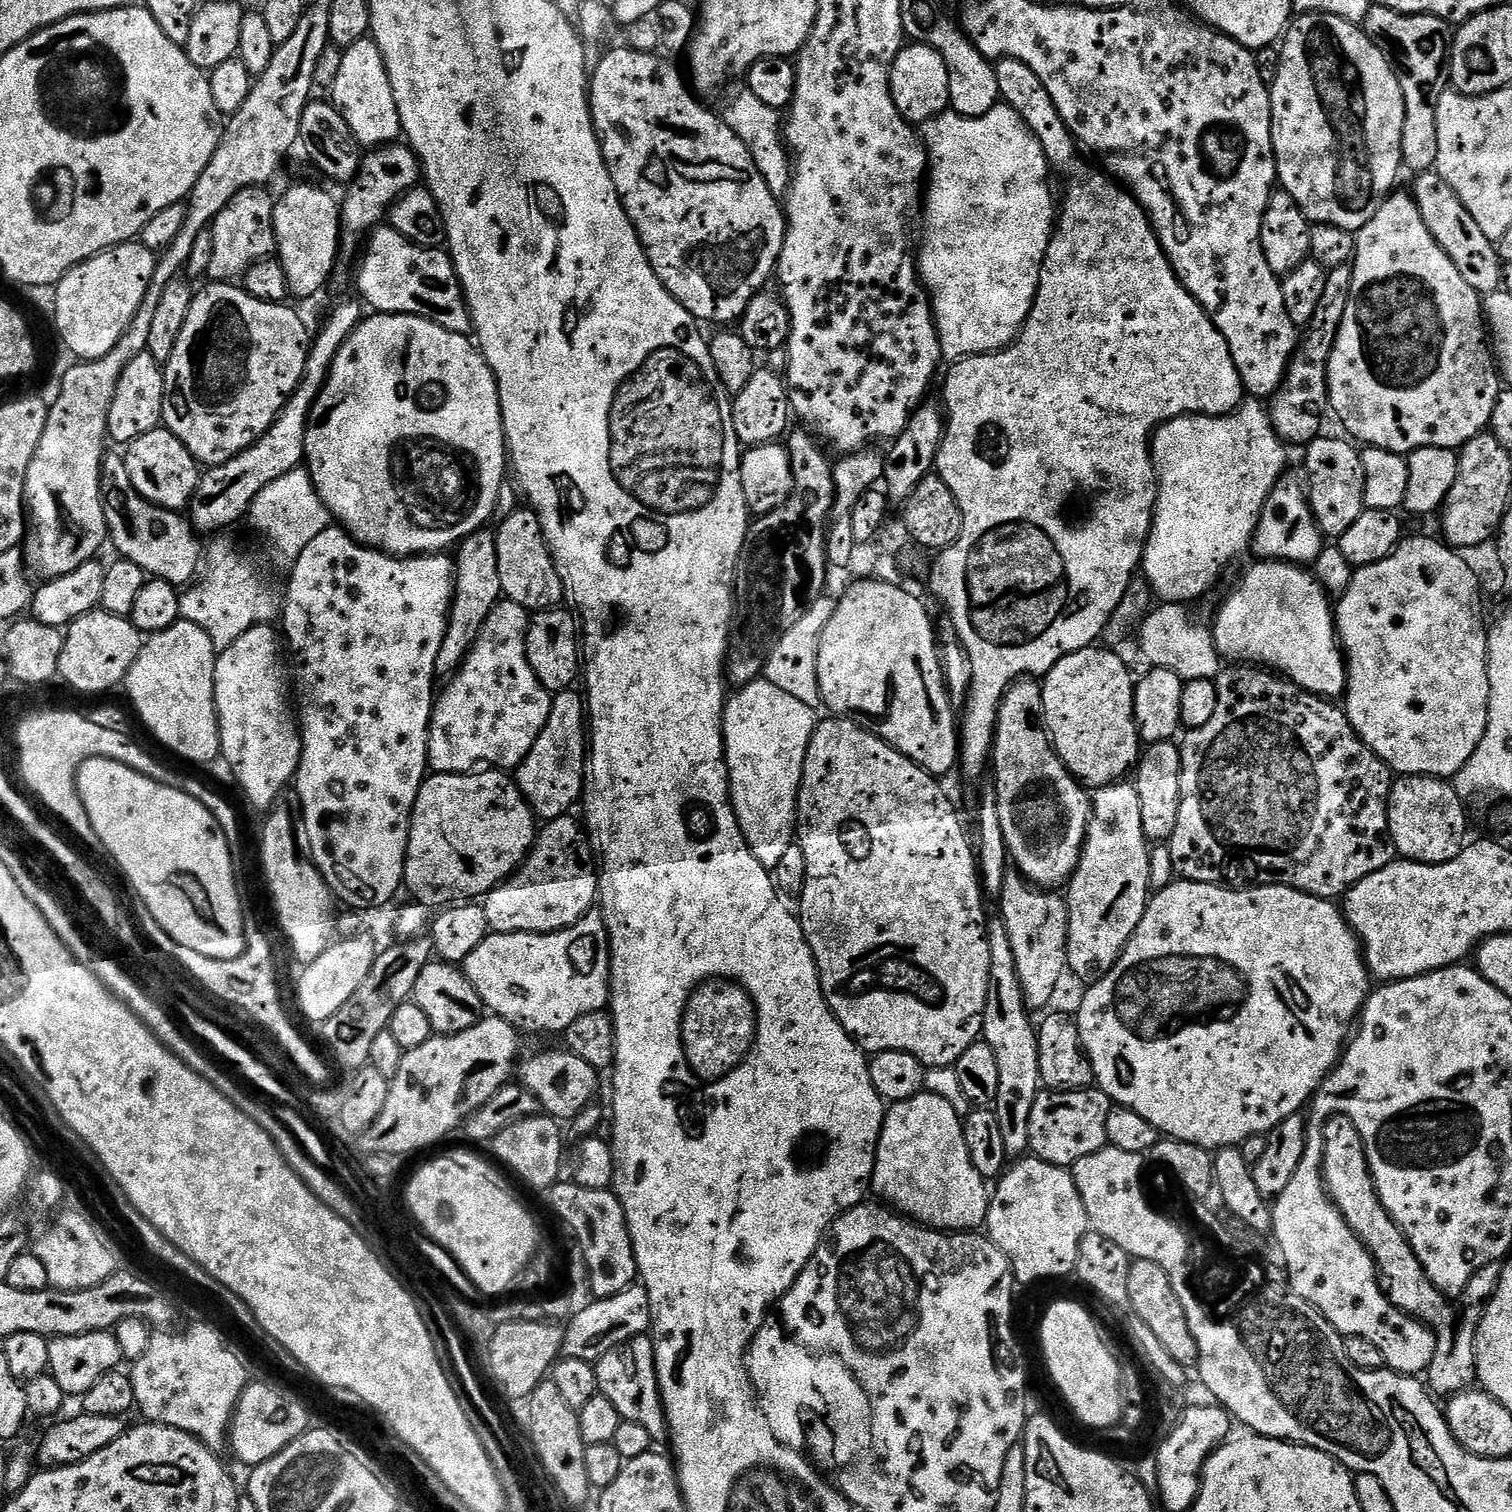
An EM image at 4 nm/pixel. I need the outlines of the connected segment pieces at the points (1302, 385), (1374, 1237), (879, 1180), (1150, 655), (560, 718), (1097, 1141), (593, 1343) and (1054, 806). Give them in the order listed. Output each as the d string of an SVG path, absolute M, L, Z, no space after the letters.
M1347 263L1337 268L1327 269L1326 290L1322 290L1322 302L1318 302L1318 310L1314 314L1312 323L1307 325L1305 334L1299 341L1297 350L1288 363L1288 372L1284 375L1284 382L1281 384L1276 395L1271 397L1268 416L1272 419L1274 430L1280 436L1280 439L1289 445L1301 444L1307 446L1321 435L1320 427L1324 424L1324 412L1329 411L1328 403L1328 359L1332 353L1332 343L1336 341L1338 330L1342 326L1342 318L1346 314L1348 305L1348 295L1352 292L1352 265Z
M1332 1116L1324 1123L1324 1188L1336 1209L1342 1214L1342 1218L1350 1226L1350 1230L1354 1230L1354 1234L1372 1255L1384 1297L1399 1312L1405 1312L1407 1316L1413 1316L1415 1320L1431 1328L1436 1345L1434 1358L1430 1358L1430 1366L1426 1373L1427 1387L1437 1397L1444 1396L1443 1398L1451 1398L1459 1392L1469 1391L1477 1383L1478 1326L1482 1322L1488 1301L1496 1292L1502 1271L1501 1265L1495 1263L1482 1266L1482 1270L1478 1270L1474 1278L1466 1282L1466 1290L1460 1293L1455 1303L1450 1302L1449 1297L1438 1291L1434 1282L1430 1282L1422 1262L1418 1262L1406 1234L1382 1206L1376 1183L1372 1181L1366 1146L1354 1122L1345 1116Z
M927 1091L919 1092L909 1100L897 1100L885 1111L880 1141L876 1144L876 1165L870 1188L881 1196L879 1199L885 1205L925 1228L942 1232L970 1232L983 1229L988 1219L990 1188L978 1170L974 1170L974 1162L970 1162L962 1117L954 1112L954 1107L945 1098Z
M1166 603L1151 609L1138 628L1142 654L1151 667L1172 669L1185 683L1213 680L1222 670L1222 657L1213 640L1211 629L1206 624L1204 626L1194 623L1188 611L1190 610L1185 605Z
M569 690L553 695L550 706L550 718L538 734L530 754L517 768L514 769L516 785L532 807L533 812L541 821L557 820L559 816L567 816L573 811L572 807L581 803L584 794L584 769L586 767L586 700L579 691Z
M1099 1087L1082 1088L1078 1092L1041 1090L1034 1098L1034 1110L1030 1110L1031 1155L1039 1160L1068 1168L1077 1164L1086 1154L1094 1154L1108 1144L1106 1118L1113 1108L1113 1102Z
M633 1286L622 1294L605 1300L595 1299L582 1313L567 1321L564 1328L564 1356L595 1362L617 1344L626 1344L636 1336L643 1336L652 1323L648 1291L643 1286Z
M1021 678L1008 687L996 715L990 772L996 775L994 787L1007 859L1031 884L1056 890L1059 884L1067 885L1076 873L1092 802L1085 785L1056 755L1042 723L1043 714L1042 687L1035 679Z

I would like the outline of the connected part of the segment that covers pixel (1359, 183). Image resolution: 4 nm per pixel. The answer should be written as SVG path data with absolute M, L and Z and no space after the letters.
M1309 12L1300 14L1289 23L1287 32L1282 37L1279 45L1280 65L1276 76L1270 82L1270 106L1272 107L1272 149L1276 159L1276 178L1279 187L1298 202L1302 214L1312 224L1329 224L1338 226L1342 230L1353 234L1359 232L1382 206L1382 202L1391 196L1397 187L1396 179L1402 173L1402 122L1404 121L1404 99L1402 86L1396 77L1396 70L1392 67L1391 60L1384 55L1376 43L1364 32L1363 27L1352 24L1340 16L1331 16L1325 12Z

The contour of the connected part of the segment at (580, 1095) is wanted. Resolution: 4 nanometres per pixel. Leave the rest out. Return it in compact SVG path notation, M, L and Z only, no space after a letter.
M559 1051L540 1052L537 1056L525 1055L518 1064L518 1080L553 1120L570 1122L597 1099L596 1087L599 1086L600 1080L596 1077L599 1076L597 1069L592 1068L590 1062L582 1062L582 1058L570 1051Z

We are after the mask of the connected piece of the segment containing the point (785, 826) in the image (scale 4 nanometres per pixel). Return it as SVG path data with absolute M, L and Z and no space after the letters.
M765 678L751 680L736 693L727 697L724 706L724 761L728 767L728 795L732 812L749 850L769 870L782 862L786 850L794 842L796 826L796 803L806 762L806 750L810 738L816 733L817 709L798 702L793 696L778 690Z

